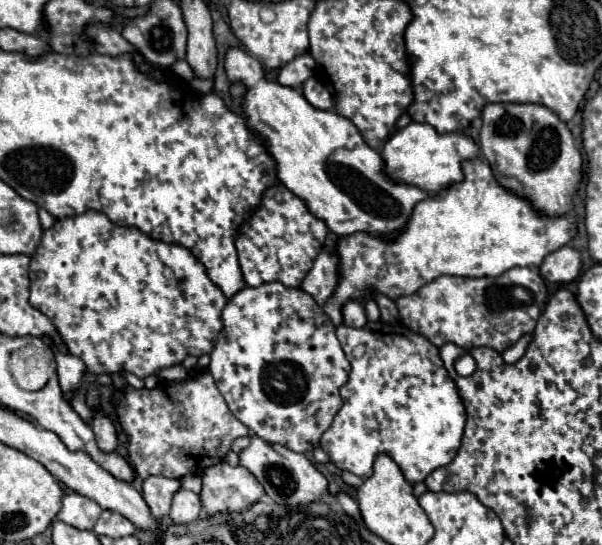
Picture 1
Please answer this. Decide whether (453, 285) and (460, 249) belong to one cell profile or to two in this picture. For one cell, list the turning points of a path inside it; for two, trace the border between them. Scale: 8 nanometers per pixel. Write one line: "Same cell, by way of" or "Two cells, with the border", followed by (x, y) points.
Two cells, with the border (400, 298), (401, 296), (416, 294), (420, 287), (432, 282), (435, 278), (439, 278), (439, 276), (495, 277), (504, 274), (512, 268)

